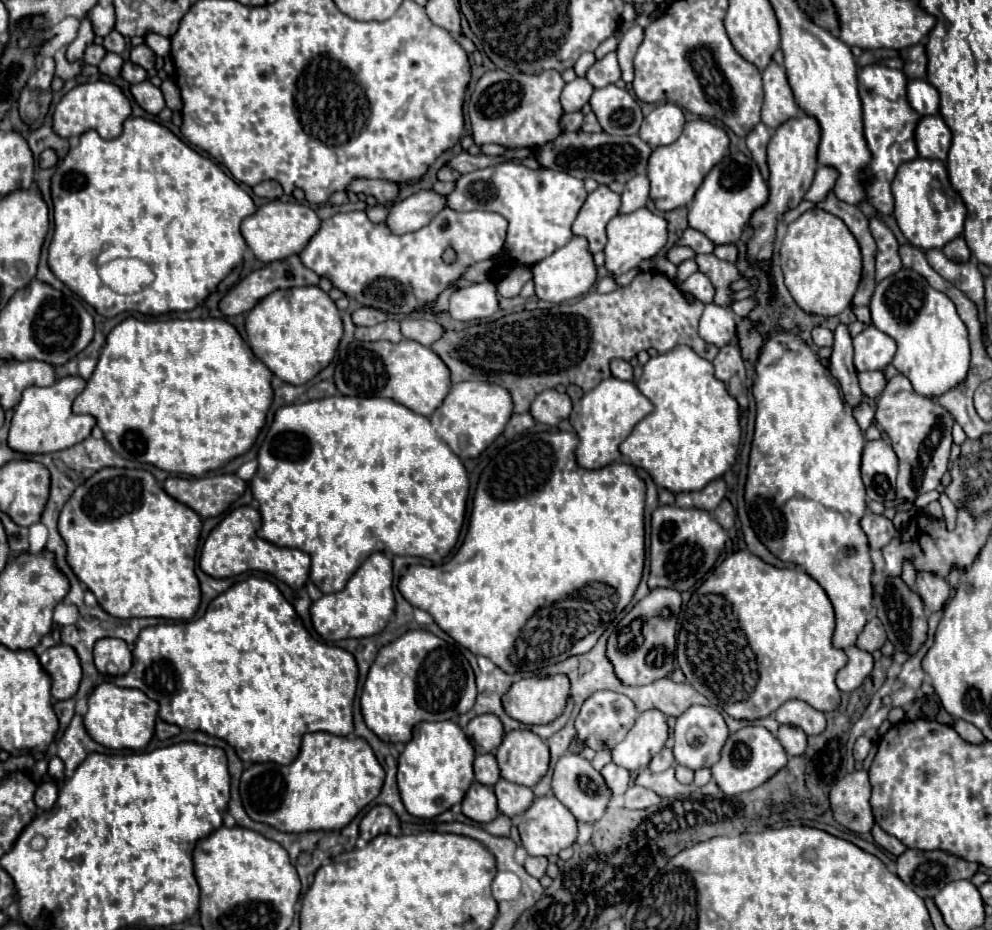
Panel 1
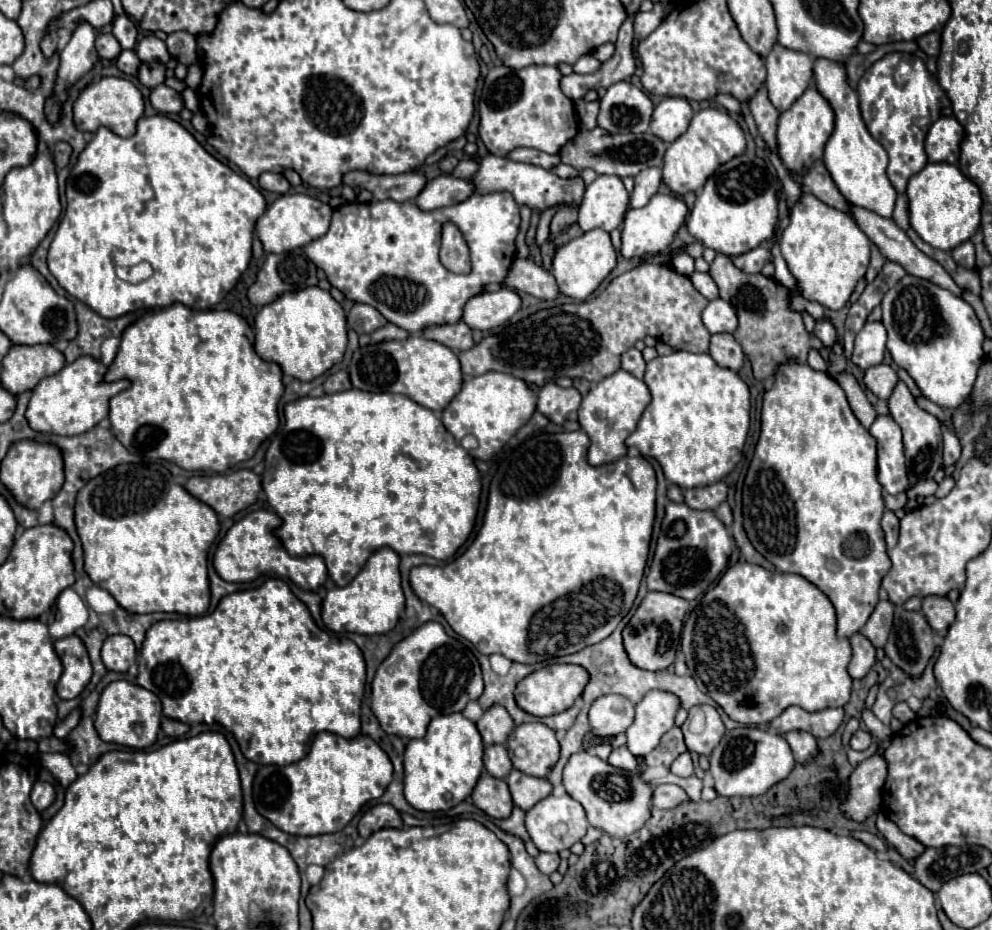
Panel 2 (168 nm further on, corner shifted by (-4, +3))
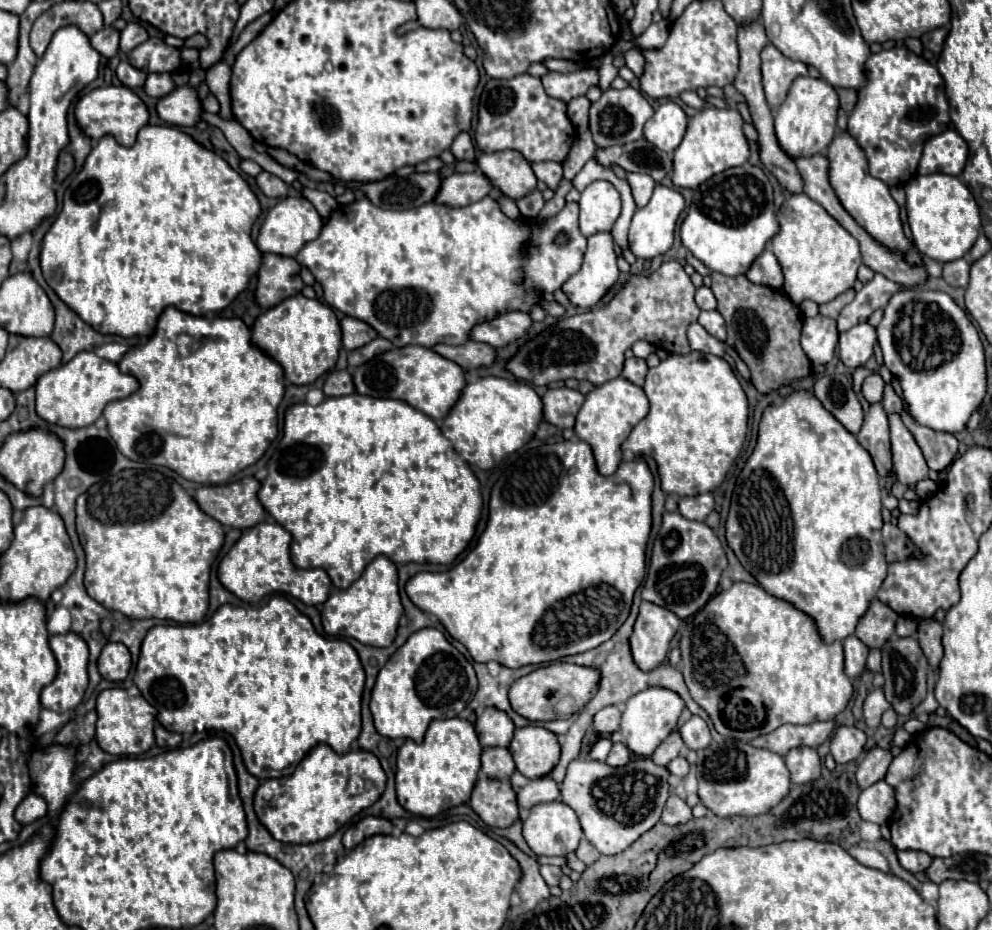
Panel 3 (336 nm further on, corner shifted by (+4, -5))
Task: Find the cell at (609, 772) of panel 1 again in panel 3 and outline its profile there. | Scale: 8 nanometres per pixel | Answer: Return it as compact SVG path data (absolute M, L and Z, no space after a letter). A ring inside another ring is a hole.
M615 743L609 757L607 757L607 765L611 767L623 767L629 763L629 749L623 745L623 743Z

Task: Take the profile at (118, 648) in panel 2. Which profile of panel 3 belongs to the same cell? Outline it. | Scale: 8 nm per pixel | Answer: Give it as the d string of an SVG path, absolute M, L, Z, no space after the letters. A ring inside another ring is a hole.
M107 643L97 663L103 679L123 681L131 669L131 653L123 643Z

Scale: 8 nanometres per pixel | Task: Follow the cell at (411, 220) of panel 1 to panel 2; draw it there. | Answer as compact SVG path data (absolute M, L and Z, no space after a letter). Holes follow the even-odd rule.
M439 175L425 185L421 195L415 199L423 211L447 207L469 199L475 193L475 185L469 179L457 179L451 175Z

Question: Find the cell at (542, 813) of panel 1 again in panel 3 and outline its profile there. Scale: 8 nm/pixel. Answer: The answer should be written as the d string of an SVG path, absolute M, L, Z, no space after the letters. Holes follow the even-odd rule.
M561 801L539 803L523 821L523 837L535 855L567 855L577 849L583 831L579 817Z

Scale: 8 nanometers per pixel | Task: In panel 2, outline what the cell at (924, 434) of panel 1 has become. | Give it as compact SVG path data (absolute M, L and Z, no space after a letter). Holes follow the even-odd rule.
M903 381L897 383L893 395L889 397L889 413L893 415L893 419L899 423L901 431L903 431L903 449L905 449L905 457L907 457L907 473L909 473L911 485L933 477L935 471L941 467L941 455L943 455L943 441L941 441L943 437L941 437L939 419L925 413L915 403L911 391L907 389L907 385Z

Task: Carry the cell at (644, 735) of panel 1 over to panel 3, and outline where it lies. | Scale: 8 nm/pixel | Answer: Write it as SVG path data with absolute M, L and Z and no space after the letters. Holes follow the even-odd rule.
M649 687L637 695L633 695L623 709L623 721L621 721L621 735L627 749L641 757L651 757L655 747L667 739L667 735L673 731L681 711L685 709L683 699L669 689L663 687Z

